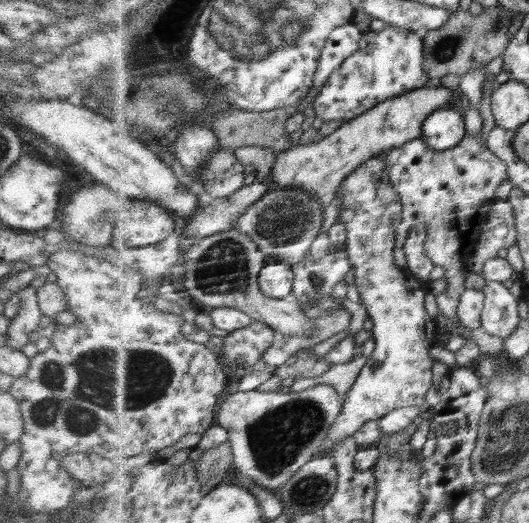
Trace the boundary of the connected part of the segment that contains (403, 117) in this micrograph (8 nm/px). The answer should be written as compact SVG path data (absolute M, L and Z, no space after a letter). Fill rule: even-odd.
M427 85L387 99L360 117L347 121L336 133L322 141L311 144L298 143L292 149L281 153L276 157L275 166L270 173L271 179L278 188L305 189L315 195L326 208L330 207L350 174L358 171L358 167L362 167L374 156L422 138L425 121L441 107L449 106L452 97L459 90L460 88L433 88Z

